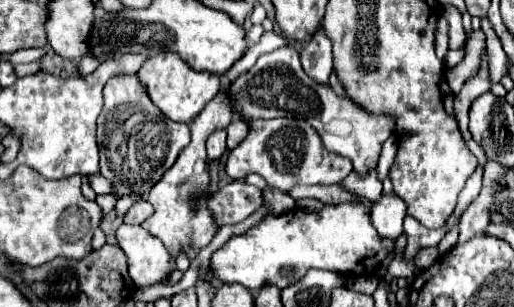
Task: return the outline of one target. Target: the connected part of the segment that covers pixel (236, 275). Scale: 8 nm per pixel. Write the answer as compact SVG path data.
M339 203L325 205L321 211L293 209L283 215L265 215L243 235L233 235L209 261L209 269L217 273L221 283L241 283L249 291L257 291L267 283L283 289L297 283L309 267L327 271L351 271L359 275L373 273L377 265L365 265L365 259L379 263L393 249L393 241L377 235L367 223L363 205Z

